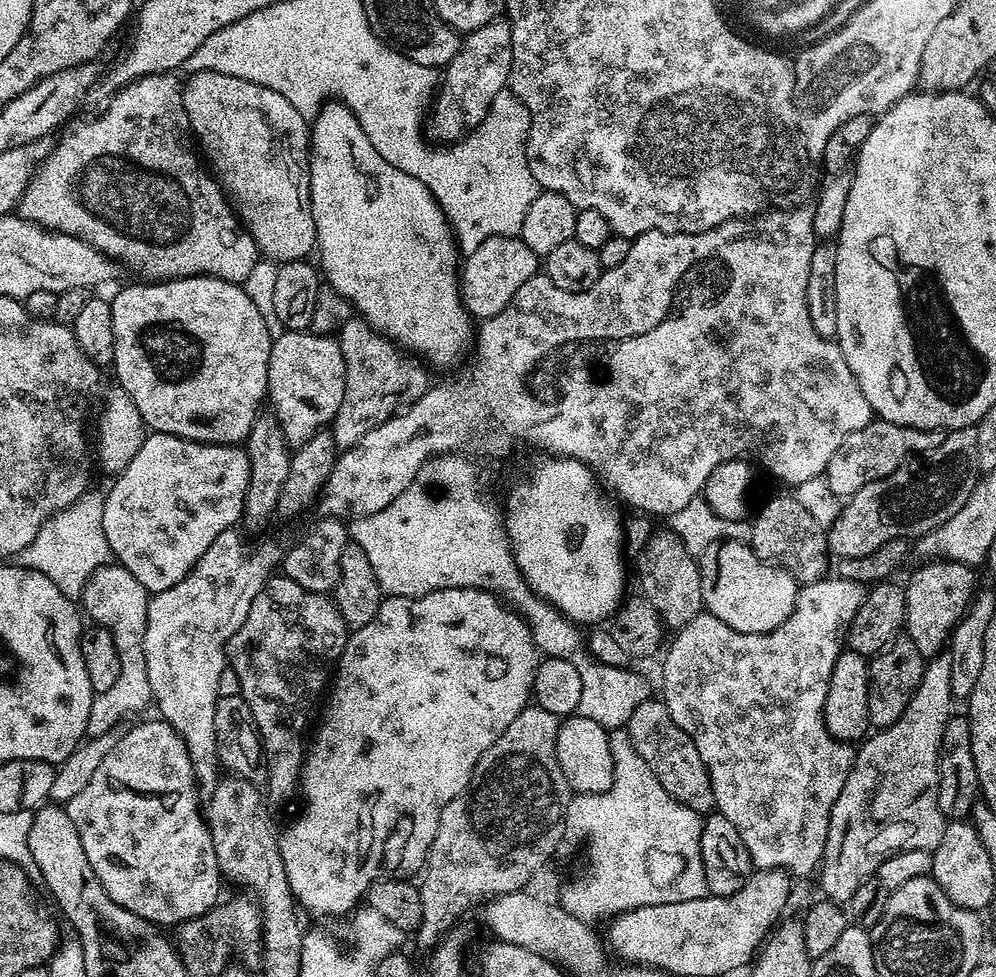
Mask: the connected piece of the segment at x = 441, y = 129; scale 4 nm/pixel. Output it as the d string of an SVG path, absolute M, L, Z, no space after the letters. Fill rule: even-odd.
M508 19L491 20L486 22L486 26L478 26L478 30L467 33L458 54L443 69L442 83L426 120L427 135L433 141L448 146L459 142L473 128L477 128L486 118L494 98L498 98L498 94L508 88L511 65L512 24Z

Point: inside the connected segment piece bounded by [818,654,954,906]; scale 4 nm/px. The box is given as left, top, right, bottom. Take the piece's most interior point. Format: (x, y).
(890, 802)

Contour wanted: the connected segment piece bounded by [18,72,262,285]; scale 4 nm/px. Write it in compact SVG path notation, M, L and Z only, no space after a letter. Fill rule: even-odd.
M159 72L158 74L143 76L133 80L119 92L114 93L105 104L108 105L93 120L88 120L85 124L73 123L67 129L69 132L60 141L57 139L53 143L52 153L38 165L22 194L18 205L20 217L49 232L61 232L94 246L99 252L116 261L117 265L124 267L125 264L130 271L137 272L140 275L137 277L148 282L175 280L182 276L216 276L220 280L229 280L231 284L243 285L246 274L250 274L250 270L254 270L254 266L262 257L256 248L254 238L245 230L239 216L236 215L231 203L226 199L224 189L206 171L205 165L194 147L192 127L188 121L186 106L184 105L184 84L182 80L179 80L176 74L172 72Z

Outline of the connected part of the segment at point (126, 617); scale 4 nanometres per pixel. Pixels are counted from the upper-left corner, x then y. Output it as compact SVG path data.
M109 562L103 564L98 570L94 570L94 574L91 578L86 582L86 586L84 587L84 594L82 597L82 603L84 603L83 611L86 613L88 611L89 621L95 622L101 628L108 628L110 630L110 634L114 634L114 644L118 646L118 658L120 659L120 673L118 674L118 682L114 682L114 686L110 686L110 690L108 692L97 692L92 697L92 705L90 706L90 718L88 719L88 731L87 735L89 737L100 736L103 732L111 732L117 726L115 724L120 724L123 722L127 716L132 716L135 712L140 712L144 707L151 705L153 703L152 691L150 690L150 678L148 677L148 671L146 670L146 654L144 653L144 639L146 638L146 626L148 623L146 622L146 614L148 613L148 601L150 599L150 594L146 589L142 586L142 582L138 582L138 578L134 578L134 574L130 574L130 570L126 570L119 562Z

